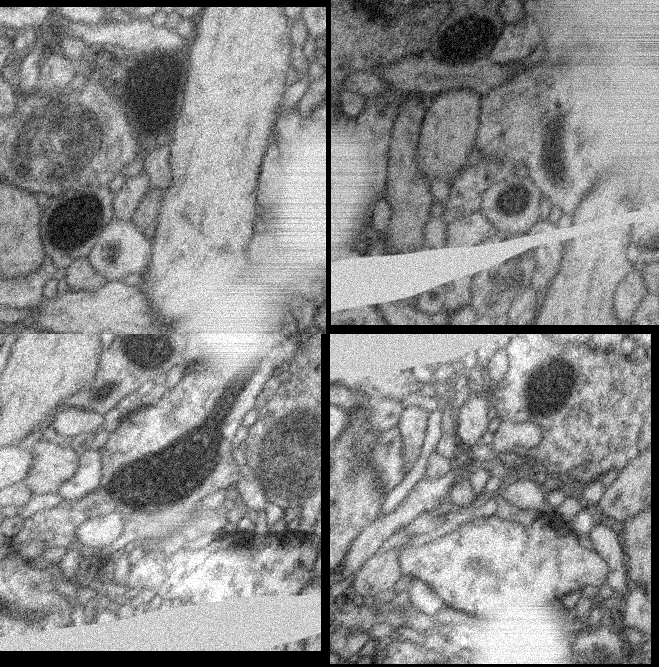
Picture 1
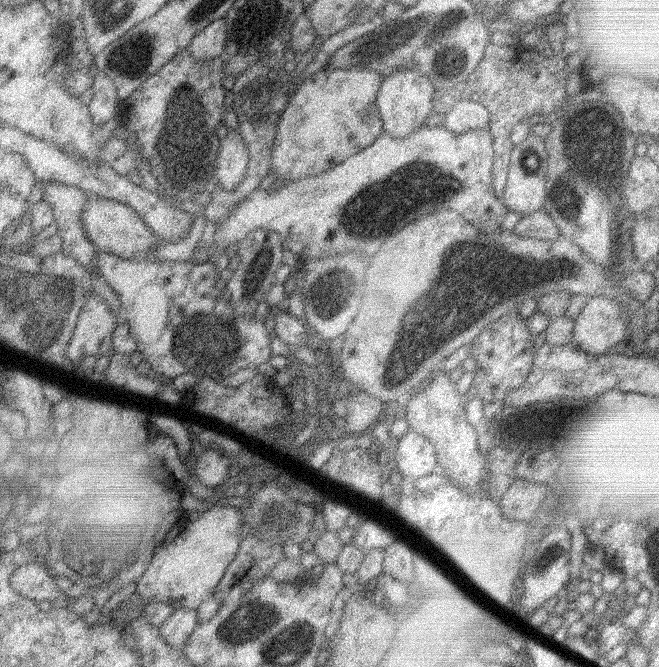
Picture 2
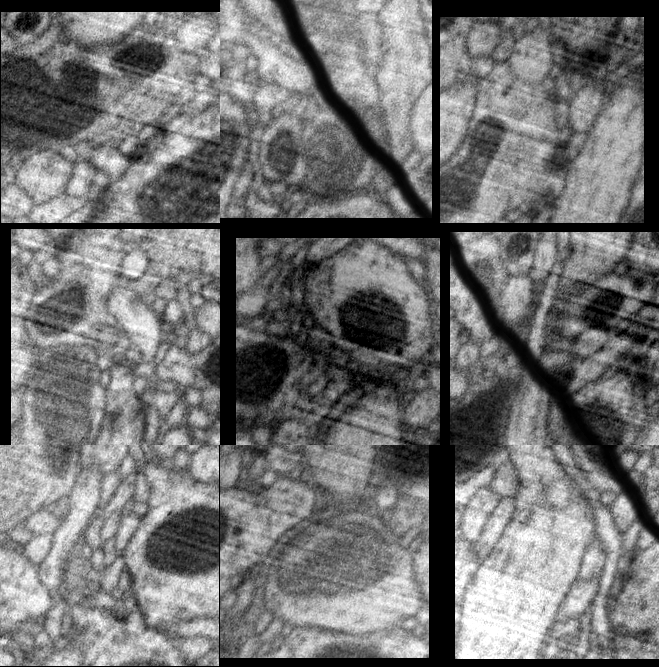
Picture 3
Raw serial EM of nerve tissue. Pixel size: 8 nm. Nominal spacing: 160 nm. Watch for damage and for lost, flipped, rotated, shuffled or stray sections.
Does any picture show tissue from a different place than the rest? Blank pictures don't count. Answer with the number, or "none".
none

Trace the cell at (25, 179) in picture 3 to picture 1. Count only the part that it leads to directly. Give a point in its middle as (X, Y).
(55, 464)

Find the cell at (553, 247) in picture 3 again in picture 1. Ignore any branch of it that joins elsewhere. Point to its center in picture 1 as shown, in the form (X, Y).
(548, 250)

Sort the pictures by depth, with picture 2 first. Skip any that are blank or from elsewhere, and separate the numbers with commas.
2, 1, 3

